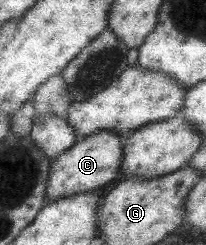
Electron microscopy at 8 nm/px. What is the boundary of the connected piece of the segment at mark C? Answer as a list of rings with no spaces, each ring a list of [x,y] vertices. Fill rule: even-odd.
[[[113,129],[77,139],[71,149],[59,154],[52,163],[47,203],[77,195],[77,193],[87,193],[103,188],[105,183],[109,183],[117,177],[123,161],[124,137],[119,133],[113,133]]]

